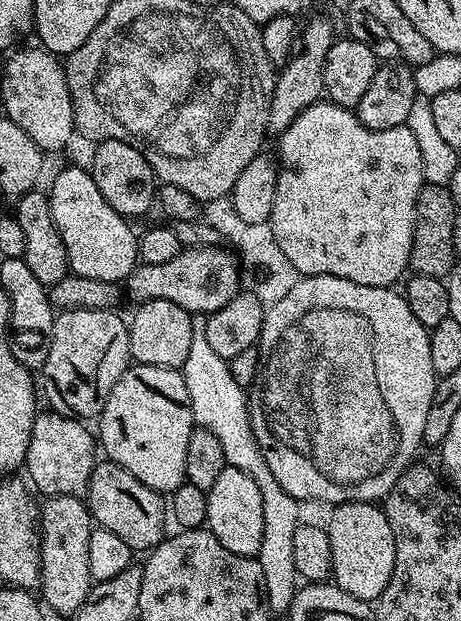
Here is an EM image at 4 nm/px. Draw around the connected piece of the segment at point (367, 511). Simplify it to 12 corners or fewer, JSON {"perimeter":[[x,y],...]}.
{"perimeter":[[377,502],[339,503],[325,524],[334,586],[373,604],[396,565]]}

